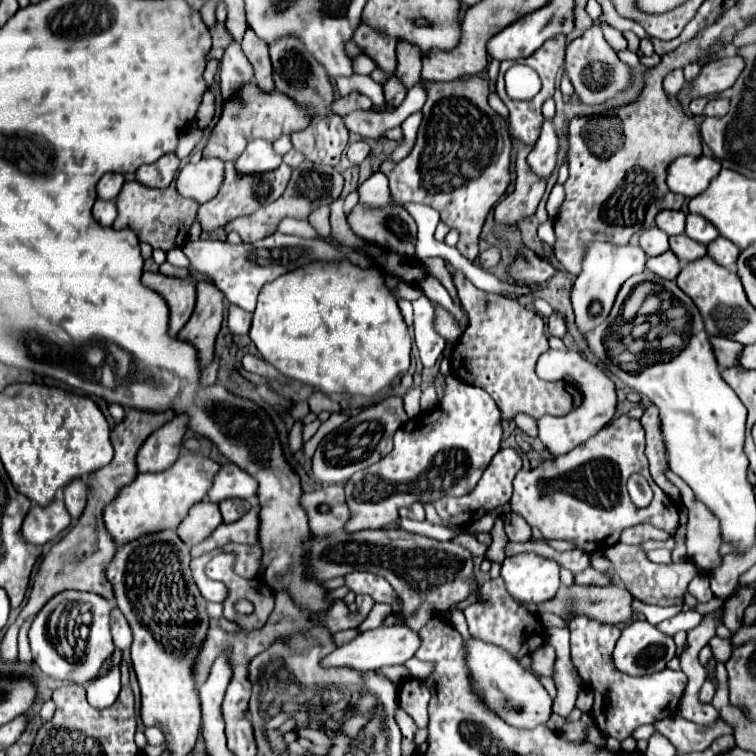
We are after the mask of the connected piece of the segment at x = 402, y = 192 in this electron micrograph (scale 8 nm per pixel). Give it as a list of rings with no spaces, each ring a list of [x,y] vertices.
[[[470,76],[452,82],[428,82],[422,124],[412,152],[398,164],[382,162],[396,204],[418,202],[440,212],[446,226],[460,232],[458,250],[470,262],[478,256],[478,236],[490,208],[510,184],[510,134],[506,120],[488,106],[488,82]]]

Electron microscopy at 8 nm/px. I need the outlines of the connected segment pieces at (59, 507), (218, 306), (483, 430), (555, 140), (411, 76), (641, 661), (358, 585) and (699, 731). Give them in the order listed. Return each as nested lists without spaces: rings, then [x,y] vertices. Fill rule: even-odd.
[[[56,498],[46,508],[32,504],[30,512],[24,518],[22,534],[26,542],[32,542],[34,546],[44,546],[46,542],[62,534],[68,526],[70,526],[70,514],[64,508],[64,500]]]
[[[210,282],[196,284],[196,308],[186,326],[178,332],[178,340],[196,348],[200,366],[208,366],[214,358],[214,340],[224,318],[224,294]]]
[[[454,374],[446,378],[446,394],[442,398],[440,408],[434,408],[428,414],[416,416],[408,420],[400,430],[394,434],[394,448],[390,454],[386,454],[380,462],[368,466],[368,470],[356,472],[346,482],[346,504],[350,508],[352,518],[344,524],[344,530],[358,532],[366,528],[382,528],[386,524],[392,524],[398,518],[398,508],[410,506],[412,502],[434,502],[442,496],[462,496],[476,488],[478,480],[482,478],[484,470],[488,468],[488,462],[494,458],[494,454],[500,450],[502,440],[502,414],[496,402],[478,386],[460,382]],[[432,467],[432,492],[424,488],[426,480],[430,478]]]
[[[544,120],[542,134],[534,144],[532,152],[528,154],[528,164],[538,176],[548,178],[556,166],[558,152],[560,152],[560,136],[554,128],[554,120]]]
[[[398,40],[398,72],[396,76],[404,82],[404,86],[412,86],[420,80],[420,68],[422,68],[422,50],[416,44]]]
[[[634,620],[622,630],[614,650],[614,664],[630,676],[654,674],[676,656],[674,638],[646,620]]]
[[[352,572],[344,576],[346,586],[354,592],[354,594],[368,594],[372,596],[374,602],[386,602],[392,604],[396,600],[396,592],[392,590],[392,586],[380,578],[378,574],[372,572]]]
[[[670,716],[656,722],[654,726],[662,736],[666,736],[676,746],[678,754],[702,752],[712,744],[714,738],[722,734],[732,734],[732,726],[728,726],[724,720],[716,722],[716,726],[700,726],[680,716]]]

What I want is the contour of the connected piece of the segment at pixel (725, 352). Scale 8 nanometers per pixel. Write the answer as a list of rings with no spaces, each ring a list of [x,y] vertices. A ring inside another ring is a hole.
[[[710,338],[714,354],[716,354],[716,362],[720,368],[732,368],[740,364],[740,350],[744,350],[744,346],[740,346],[738,342],[732,342],[728,338]]]

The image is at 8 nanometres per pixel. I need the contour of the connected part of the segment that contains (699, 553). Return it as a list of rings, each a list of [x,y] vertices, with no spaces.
[[[666,470],[666,476],[672,480],[674,486],[680,488],[682,502],[688,508],[688,536],[686,536],[688,560],[698,564],[704,572],[714,570],[720,564],[718,548],[722,544],[718,520],[702,502],[694,498],[694,492],[684,480],[680,480],[670,470]]]

